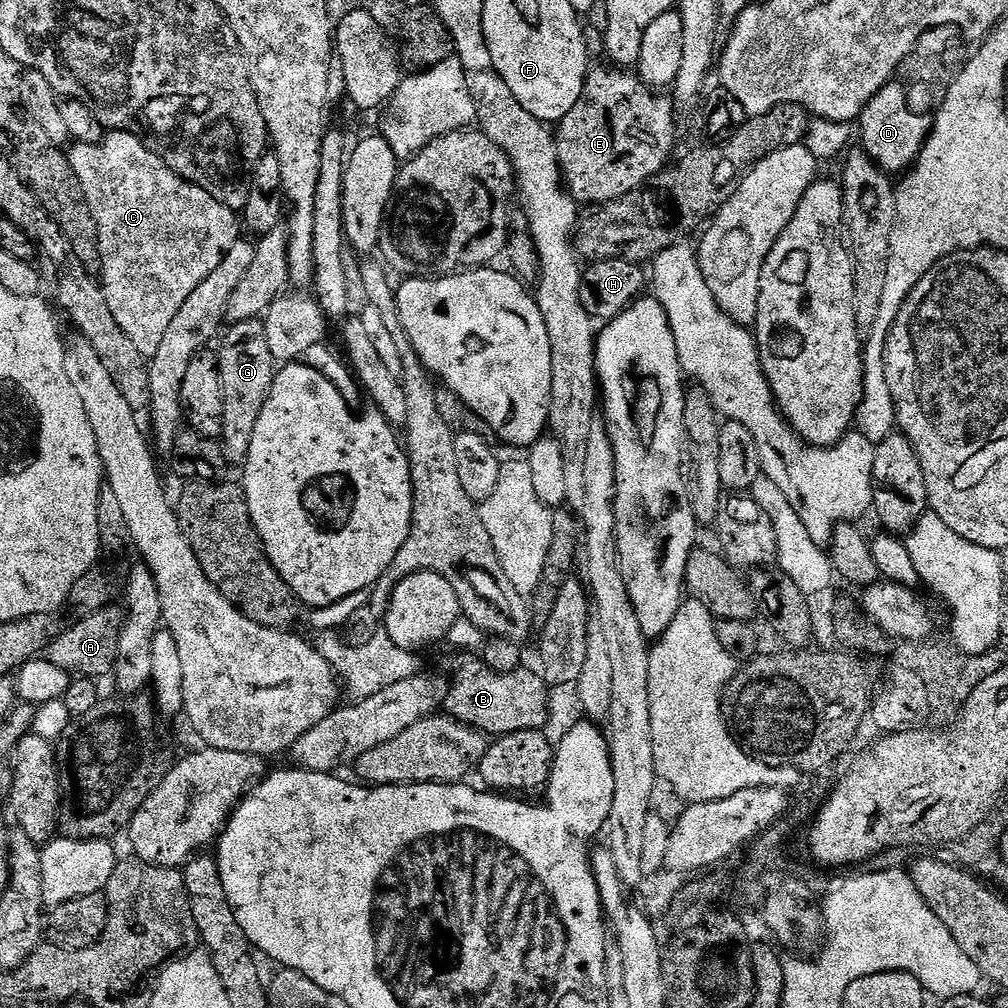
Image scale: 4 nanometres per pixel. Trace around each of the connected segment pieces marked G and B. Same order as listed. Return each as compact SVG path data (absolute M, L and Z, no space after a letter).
M263 319L247 320L231 325L223 333L223 340L224 345L218 348L224 399L224 421L220 440L225 461L229 465L240 466L250 454L254 426L258 426L262 406L266 406L266 398L270 398L270 390L274 386L274 378L278 371L278 361L274 358L274 354L270 354L270 342L266 340Z
M460 654L456 658L452 664L456 673L450 676L448 686L447 715L477 728L489 738L543 729L548 718L550 685L539 671L531 672L527 666L521 666L512 672L495 672L484 665L479 655Z

